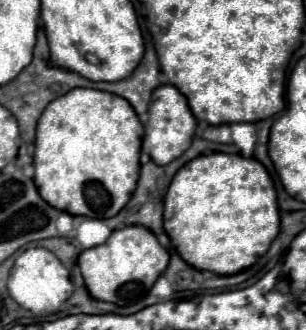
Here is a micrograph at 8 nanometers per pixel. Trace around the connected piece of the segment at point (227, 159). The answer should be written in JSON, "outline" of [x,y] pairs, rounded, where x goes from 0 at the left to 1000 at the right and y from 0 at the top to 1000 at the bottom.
{"outline":[[[729,461],[663,467],[565,533],[533,667],[539,703],[611,800],[729,836],[775,830],[827,806],[912,709],[905,582],[846,485]]]}

